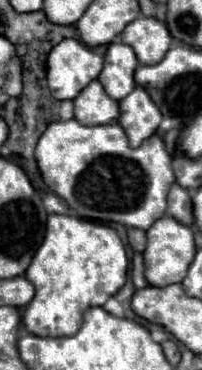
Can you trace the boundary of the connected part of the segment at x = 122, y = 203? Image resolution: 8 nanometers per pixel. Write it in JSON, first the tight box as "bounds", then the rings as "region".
{"bounds":[35,119,175,231],"region":[[[77,119],[55,121],[39,137],[35,147],[35,160],[45,185],[61,199],[65,199],[65,203],[75,209],[79,217],[99,223],[121,223],[125,227],[137,227],[143,231],[147,231],[157,219],[165,215],[167,191],[175,183],[171,155],[167,153],[163,139],[159,135],[153,135],[145,139],[141,147],[131,149],[119,123],[87,127],[81,125]]]}

